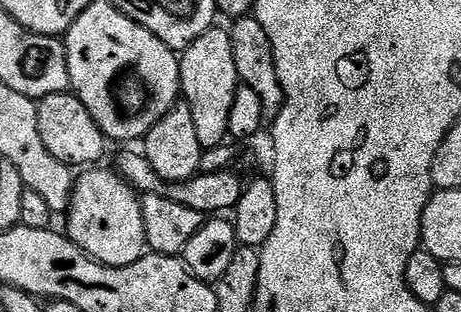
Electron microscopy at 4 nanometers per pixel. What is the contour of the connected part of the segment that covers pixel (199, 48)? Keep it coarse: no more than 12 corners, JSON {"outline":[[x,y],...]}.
{"outline":[[208,28],[180,56],[182,100],[205,149],[229,139],[241,85],[232,33]]}

